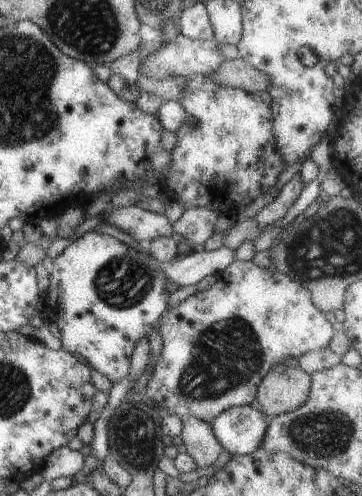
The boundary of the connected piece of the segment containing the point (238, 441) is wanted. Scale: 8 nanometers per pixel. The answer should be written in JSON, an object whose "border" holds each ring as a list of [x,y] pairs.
{"border":[[[256,405],[230,407],[210,422],[220,444],[231,455],[245,455],[260,448],[268,424]]]}

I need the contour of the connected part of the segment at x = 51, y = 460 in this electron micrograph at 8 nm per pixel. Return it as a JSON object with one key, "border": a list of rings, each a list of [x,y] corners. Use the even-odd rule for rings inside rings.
{"border":[[[64,445],[54,449],[39,468],[43,480],[54,480],[60,476],[74,476],[84,466],[84,454]]]}

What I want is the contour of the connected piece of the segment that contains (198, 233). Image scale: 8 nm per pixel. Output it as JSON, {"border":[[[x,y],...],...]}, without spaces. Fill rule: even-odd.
{"border":[[[192,207],[173,223],[173,230],[182,234],[189,244],[206,242],[213,235],[219,216],[218,212],[208,207]]]}

